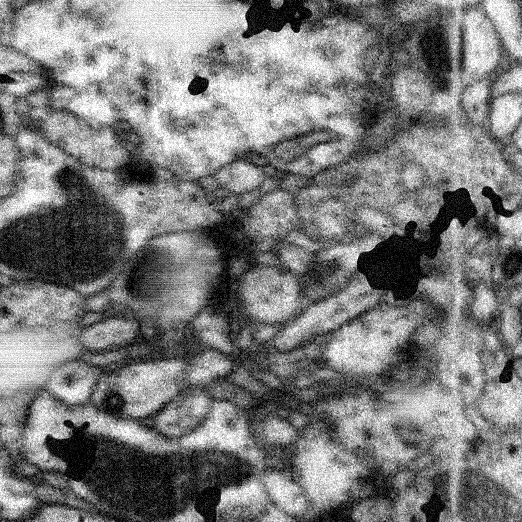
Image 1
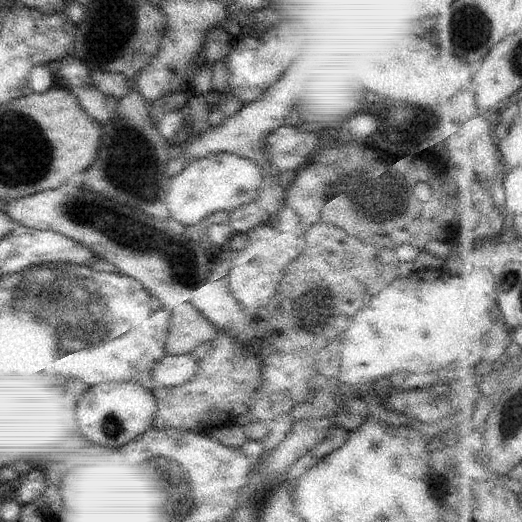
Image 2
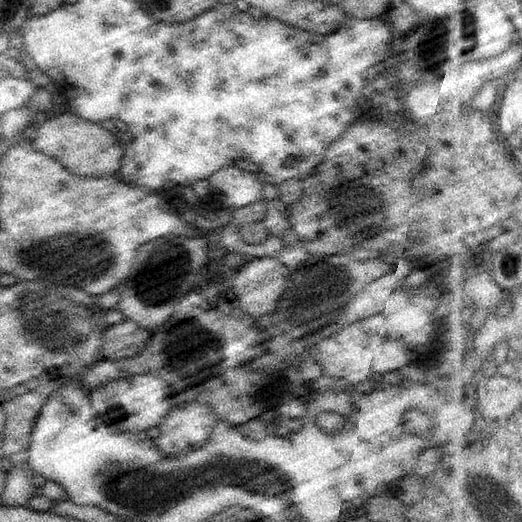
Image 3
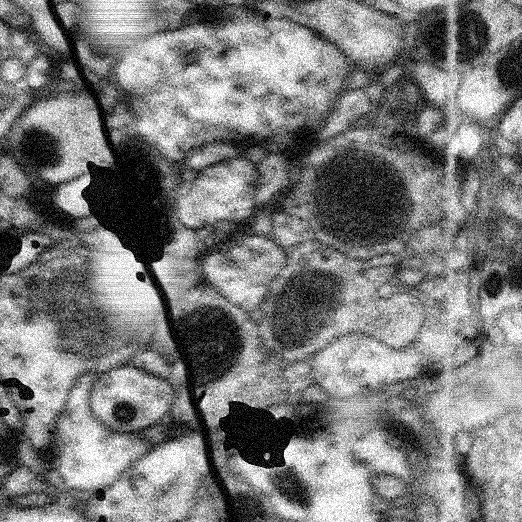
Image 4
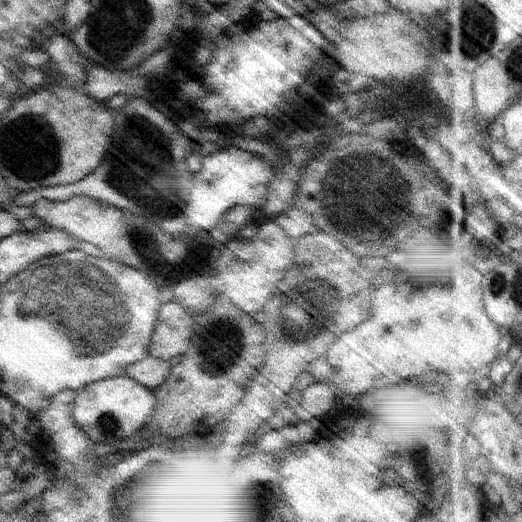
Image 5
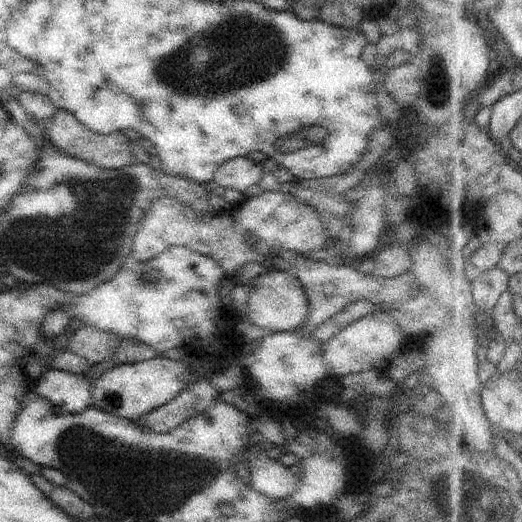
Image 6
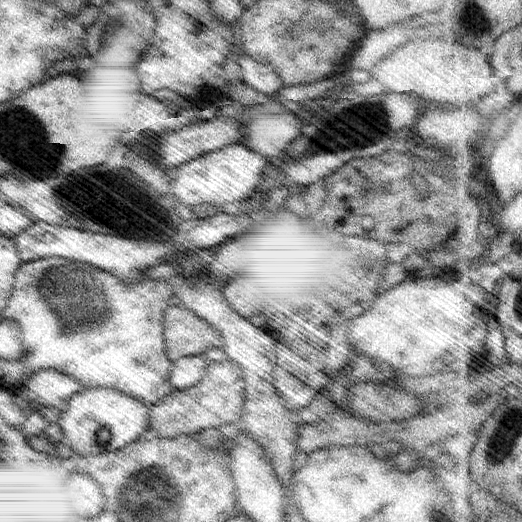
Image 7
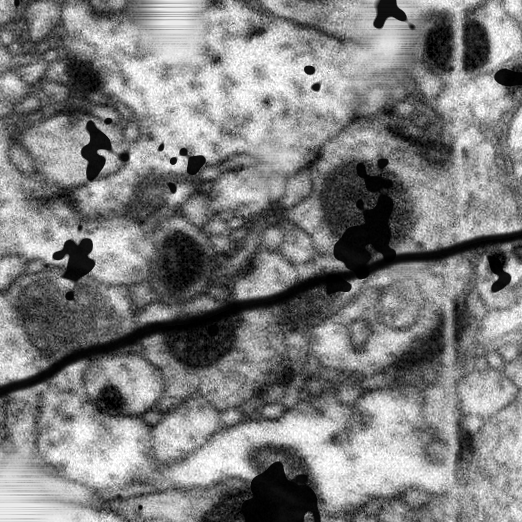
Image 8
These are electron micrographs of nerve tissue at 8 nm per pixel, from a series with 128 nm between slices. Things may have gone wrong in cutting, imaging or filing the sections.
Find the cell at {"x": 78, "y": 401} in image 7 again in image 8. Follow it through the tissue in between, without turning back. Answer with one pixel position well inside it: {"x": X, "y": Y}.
{"x": 121, "y": 385}

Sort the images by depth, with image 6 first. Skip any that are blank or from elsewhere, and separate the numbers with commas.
6, 1, 3, 8, 4, 5, 2, 7

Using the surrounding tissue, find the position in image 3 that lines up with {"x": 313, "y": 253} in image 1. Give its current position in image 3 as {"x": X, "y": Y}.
{"x": 311, "y": 261}

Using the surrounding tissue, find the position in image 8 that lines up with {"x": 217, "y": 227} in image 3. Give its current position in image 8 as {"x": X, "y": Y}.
{"x": 223, "y": 232}

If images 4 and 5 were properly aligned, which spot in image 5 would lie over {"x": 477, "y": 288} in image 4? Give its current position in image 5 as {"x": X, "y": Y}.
{"x": 483, "y": 286}

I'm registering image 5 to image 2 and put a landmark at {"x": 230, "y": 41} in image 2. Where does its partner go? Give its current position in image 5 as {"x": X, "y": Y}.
{"x": 240, "y": 36}

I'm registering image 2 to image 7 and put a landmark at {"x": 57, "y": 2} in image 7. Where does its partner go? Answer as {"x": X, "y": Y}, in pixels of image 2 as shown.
{"x": 55, "y": 5}

